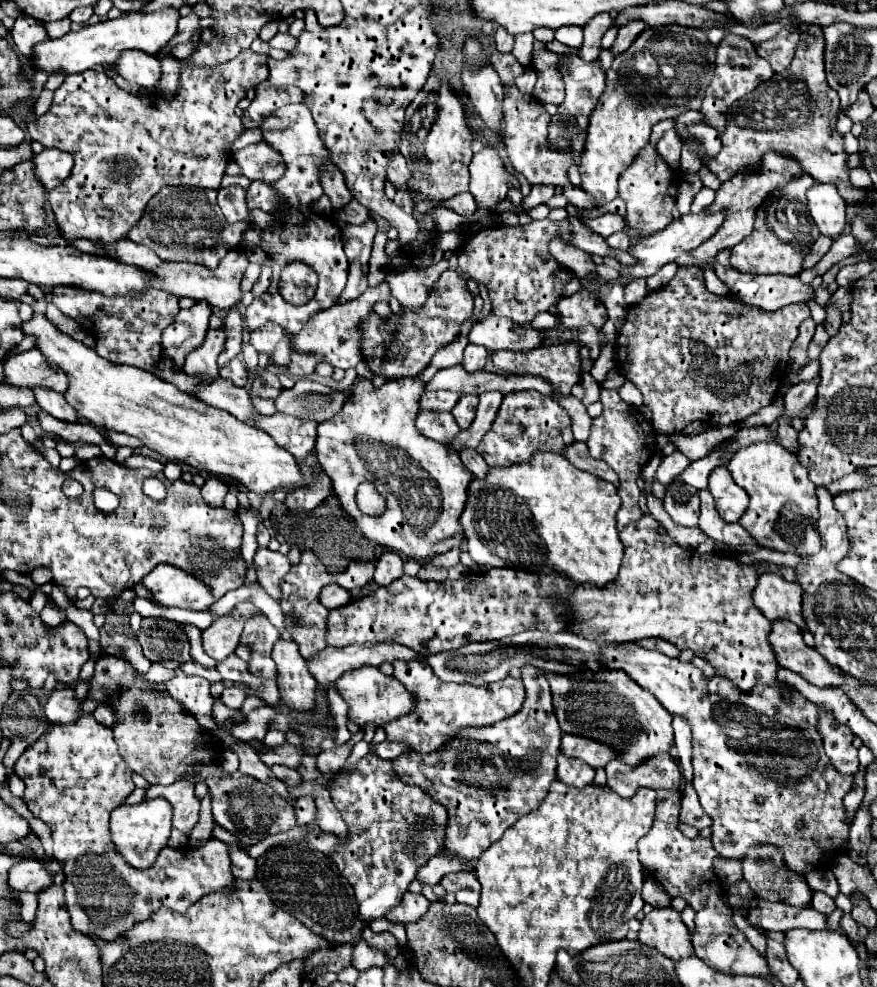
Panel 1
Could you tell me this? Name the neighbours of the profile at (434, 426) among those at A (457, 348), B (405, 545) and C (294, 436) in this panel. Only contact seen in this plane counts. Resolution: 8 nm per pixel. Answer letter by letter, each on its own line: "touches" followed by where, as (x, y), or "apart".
A: apart
B: touches (424, 435)
C: apart

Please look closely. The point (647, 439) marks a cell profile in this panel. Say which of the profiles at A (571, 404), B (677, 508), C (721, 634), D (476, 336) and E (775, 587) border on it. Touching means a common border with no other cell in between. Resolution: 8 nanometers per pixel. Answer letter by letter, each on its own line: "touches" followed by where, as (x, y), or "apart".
A: touches (589, 430)
B: apart
C: touches (631, 522)
D: apart
E: apart

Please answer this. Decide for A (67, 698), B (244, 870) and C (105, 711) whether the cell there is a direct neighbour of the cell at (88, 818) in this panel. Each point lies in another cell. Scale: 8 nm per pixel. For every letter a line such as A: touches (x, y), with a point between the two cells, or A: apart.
A: touches (69, 724)
B: touches (231, 863)
C: touches (99, 721)

